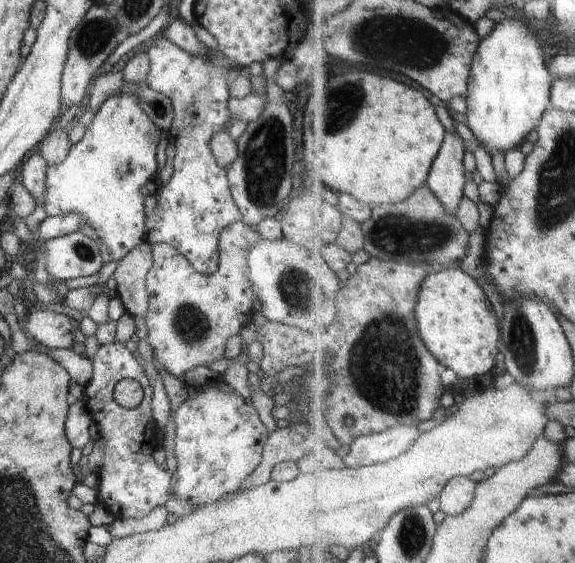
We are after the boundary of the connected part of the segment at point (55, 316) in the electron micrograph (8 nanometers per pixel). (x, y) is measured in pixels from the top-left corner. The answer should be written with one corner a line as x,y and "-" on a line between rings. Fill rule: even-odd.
38,306
23,321
23,327
36,343
50,349
70,350
75,342
70,320
65,314

